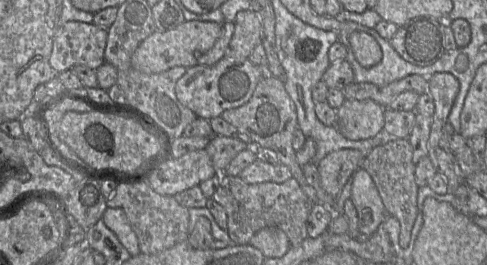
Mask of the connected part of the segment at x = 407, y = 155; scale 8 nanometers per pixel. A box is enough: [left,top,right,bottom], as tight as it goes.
[361,139,418,248]

